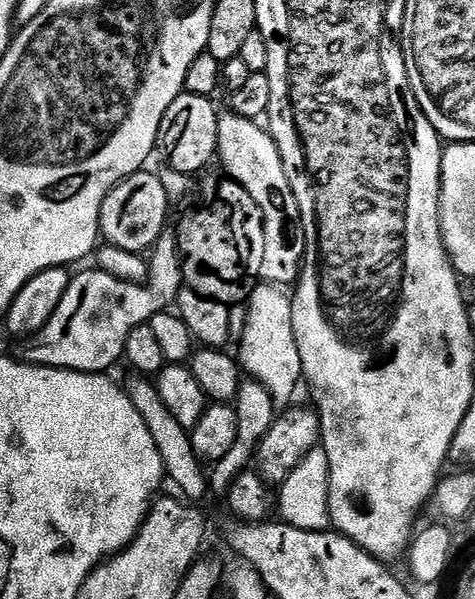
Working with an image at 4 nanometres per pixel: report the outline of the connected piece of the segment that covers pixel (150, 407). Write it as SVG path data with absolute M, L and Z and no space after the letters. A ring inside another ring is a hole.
M134 375L129 385L126 385L126 392L137 411L144 417L149 432L152 433L152 439L156 442L167 478L169 480L171 478L176 483L187 496L184 496L187 500L202 498L204 491L206 493L208 489L208 479L205 471L204 473L202 471L203 464L195 455L189 432L184 430L172 413L168 412L168 407L164 405L157 386L149 378Z

